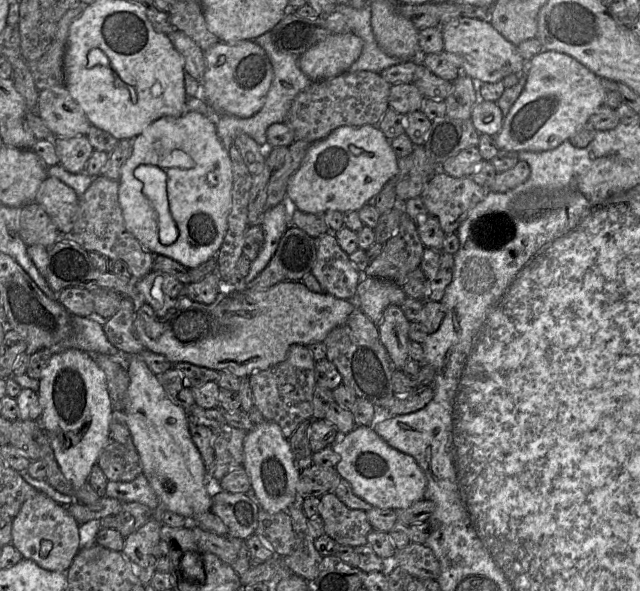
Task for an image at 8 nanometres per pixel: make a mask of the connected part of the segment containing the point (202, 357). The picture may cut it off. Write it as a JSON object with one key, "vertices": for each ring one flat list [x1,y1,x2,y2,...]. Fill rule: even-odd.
{"vertices":[[219,278,219,293,212,303,204,304,183,296,164,317,157,316,149,304,142,302,135,313,135,335,145,349,164,355,172,364,189,362,217,371,226,370,243,378,283,361,293,344,307,346,323,342,331,330,347,321,356,307,354,300,312,292,301,281,283,281,262,290,235,290,232,287]]}

